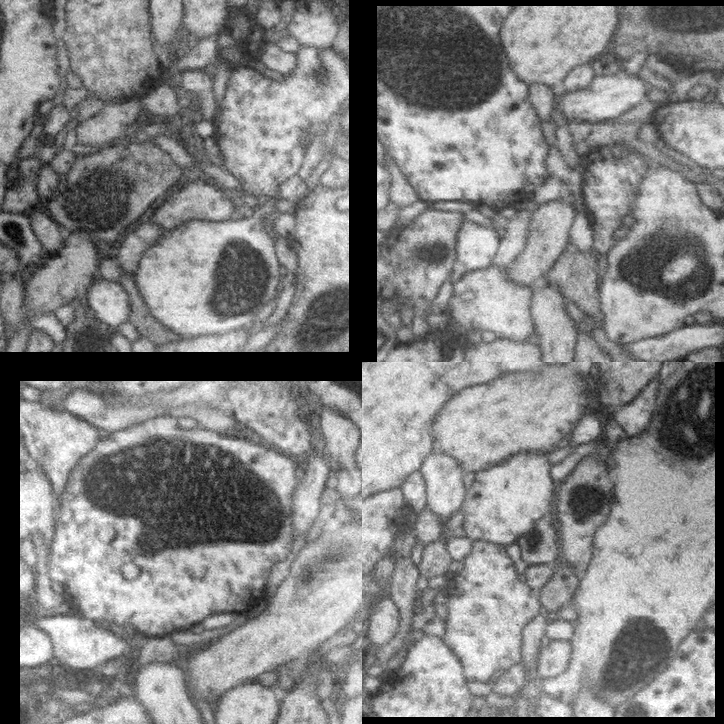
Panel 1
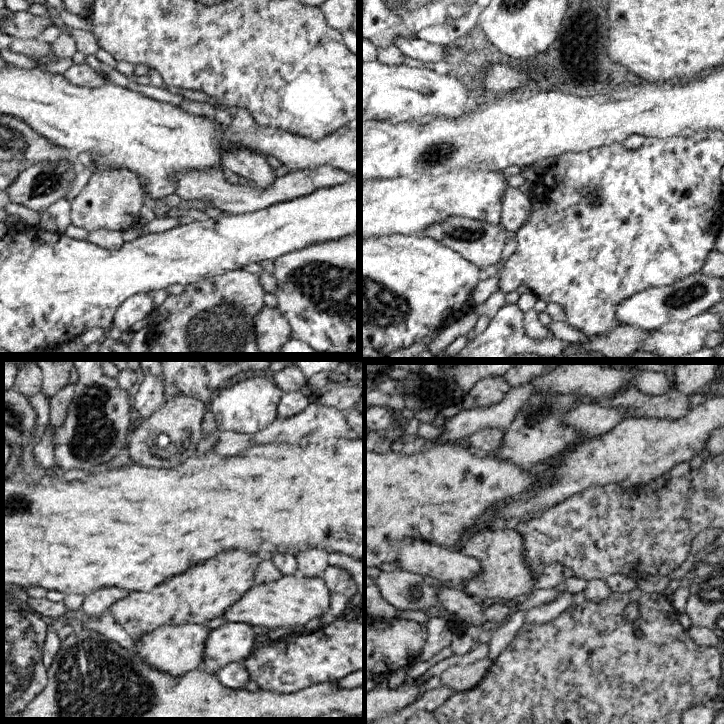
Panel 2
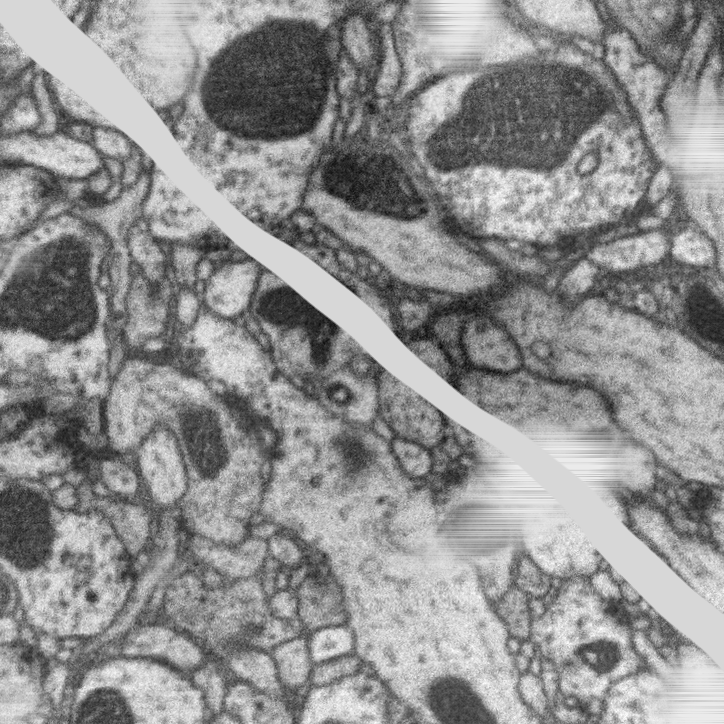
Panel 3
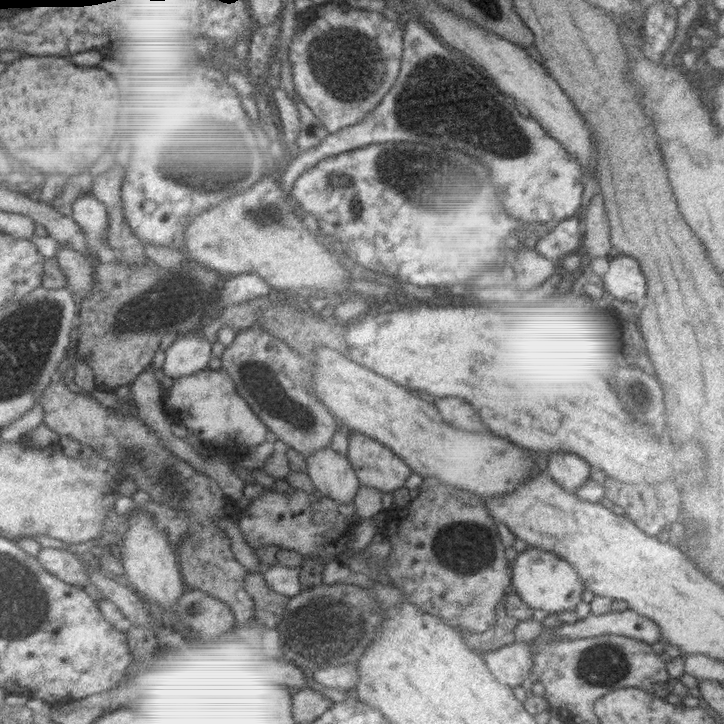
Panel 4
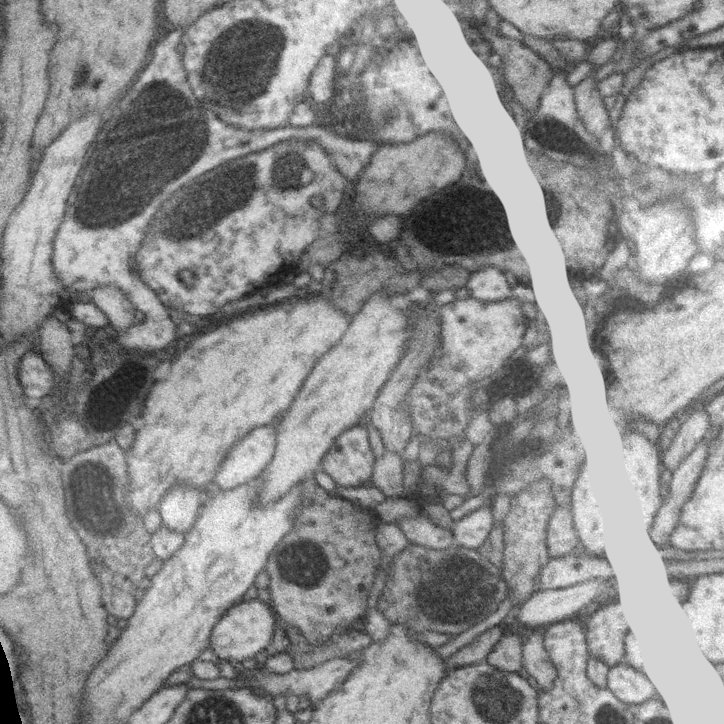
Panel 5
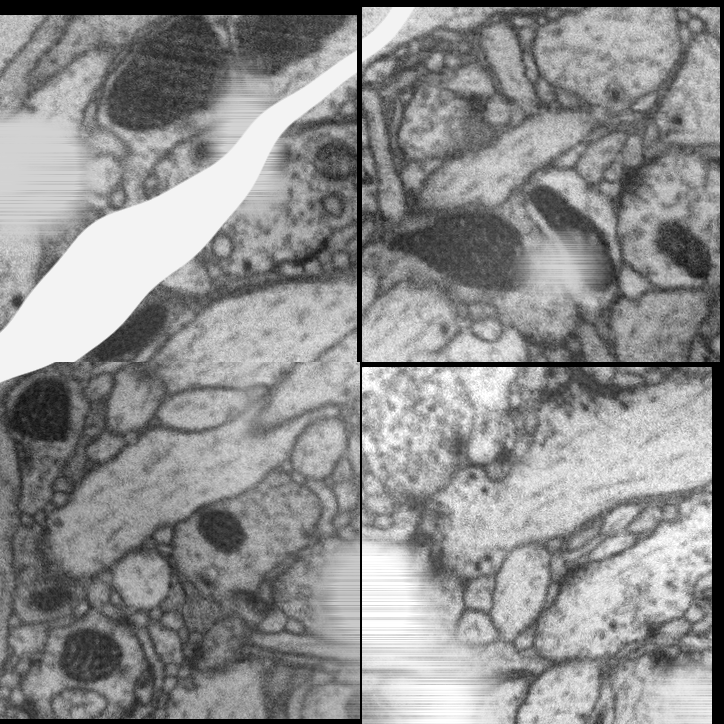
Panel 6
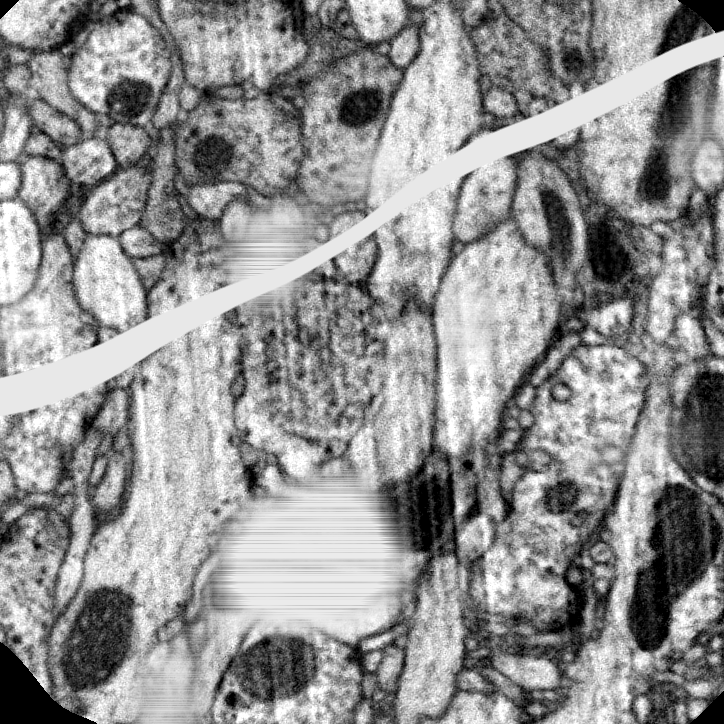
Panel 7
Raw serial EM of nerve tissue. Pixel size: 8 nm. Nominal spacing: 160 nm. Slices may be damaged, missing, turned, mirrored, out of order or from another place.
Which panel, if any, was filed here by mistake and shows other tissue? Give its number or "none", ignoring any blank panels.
2

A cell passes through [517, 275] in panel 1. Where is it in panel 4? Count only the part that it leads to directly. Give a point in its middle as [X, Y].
[80, 279]

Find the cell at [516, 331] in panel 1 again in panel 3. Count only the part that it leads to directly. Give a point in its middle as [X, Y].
[419, 612]

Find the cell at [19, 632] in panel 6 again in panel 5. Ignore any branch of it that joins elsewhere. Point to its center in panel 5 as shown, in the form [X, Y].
[147, 721]

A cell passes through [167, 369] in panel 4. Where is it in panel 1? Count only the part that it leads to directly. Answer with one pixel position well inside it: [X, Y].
[477, 245]

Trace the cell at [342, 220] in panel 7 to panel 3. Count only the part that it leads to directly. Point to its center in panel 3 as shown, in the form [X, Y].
[407, 394]

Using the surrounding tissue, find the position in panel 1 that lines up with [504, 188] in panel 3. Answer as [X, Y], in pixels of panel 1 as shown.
[217, 566]

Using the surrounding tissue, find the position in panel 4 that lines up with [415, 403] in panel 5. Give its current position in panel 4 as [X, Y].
[293, 442]

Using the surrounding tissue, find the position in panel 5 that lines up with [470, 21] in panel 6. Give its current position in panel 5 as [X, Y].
[387, 3]

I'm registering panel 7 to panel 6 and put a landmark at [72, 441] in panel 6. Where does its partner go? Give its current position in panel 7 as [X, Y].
[518, 64]

